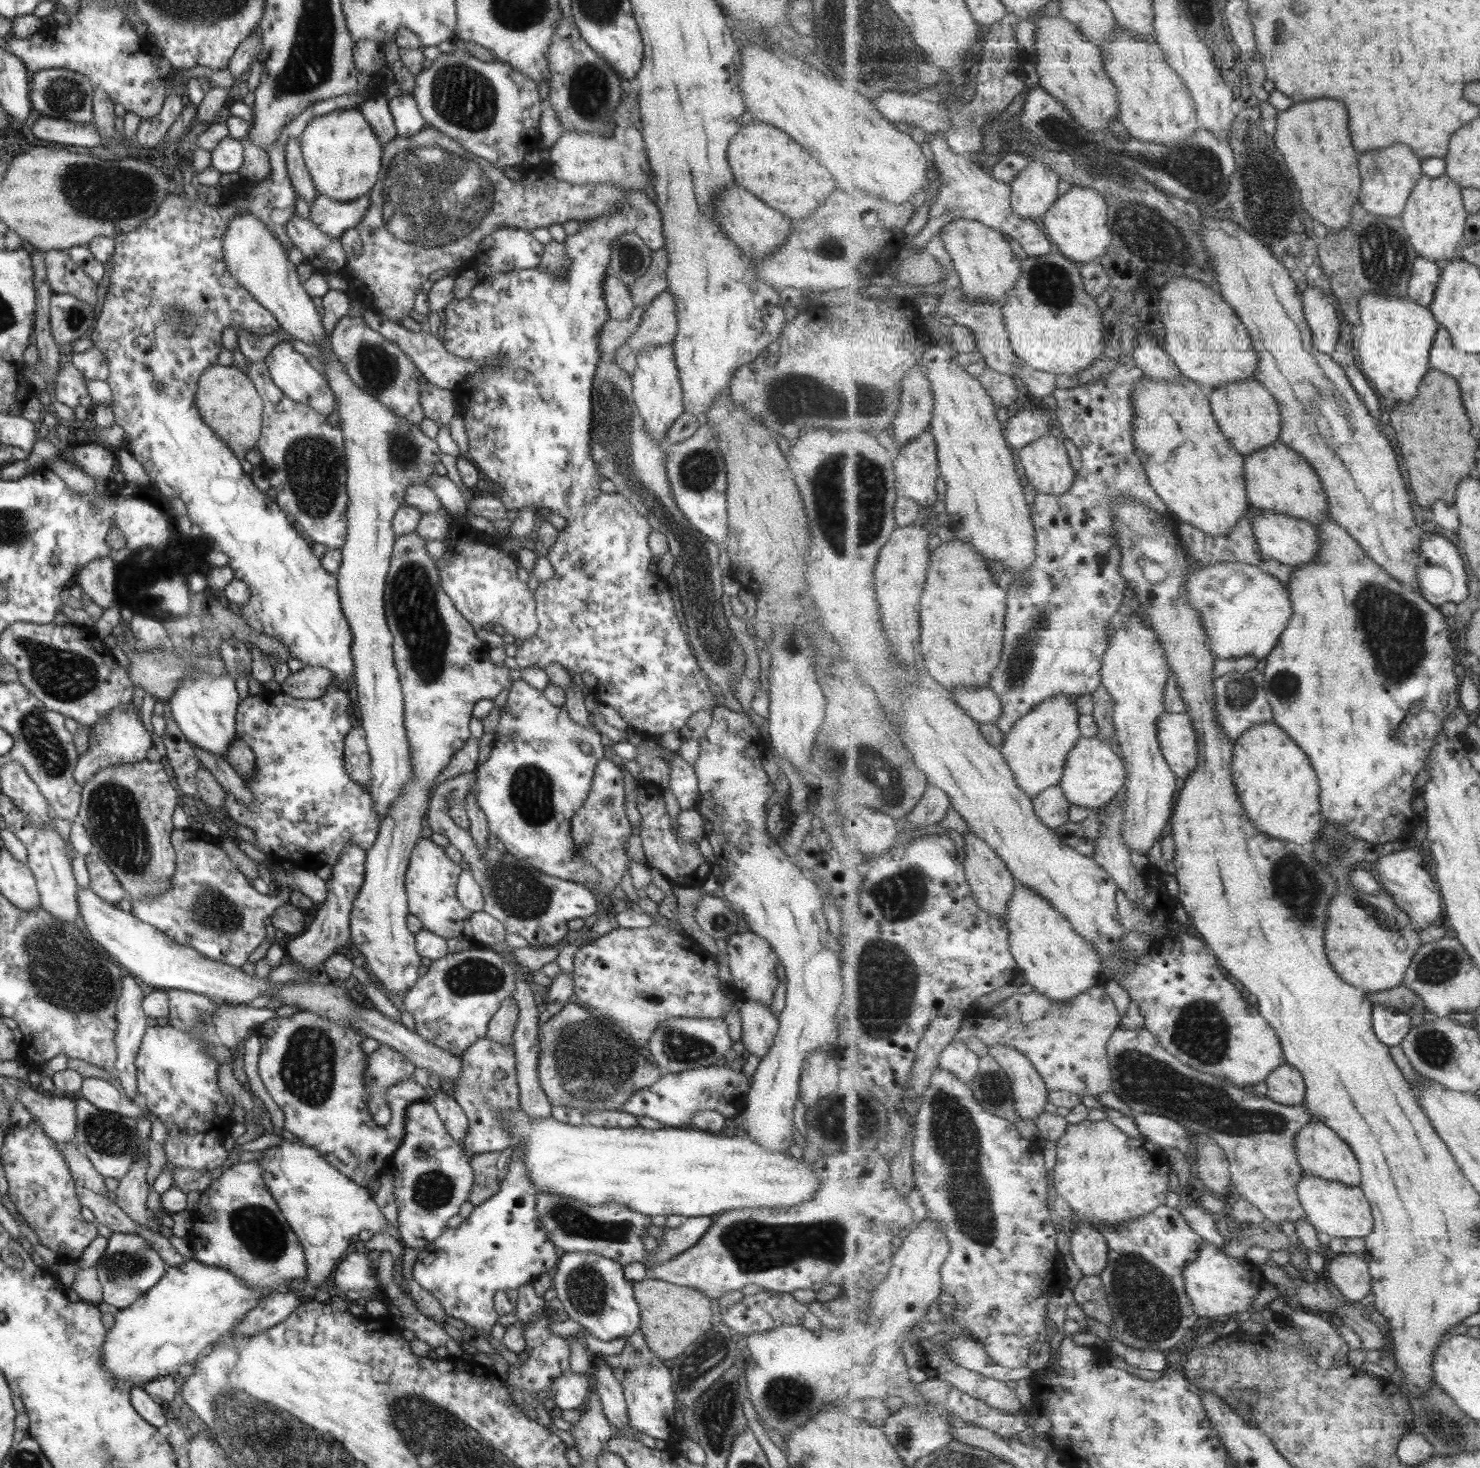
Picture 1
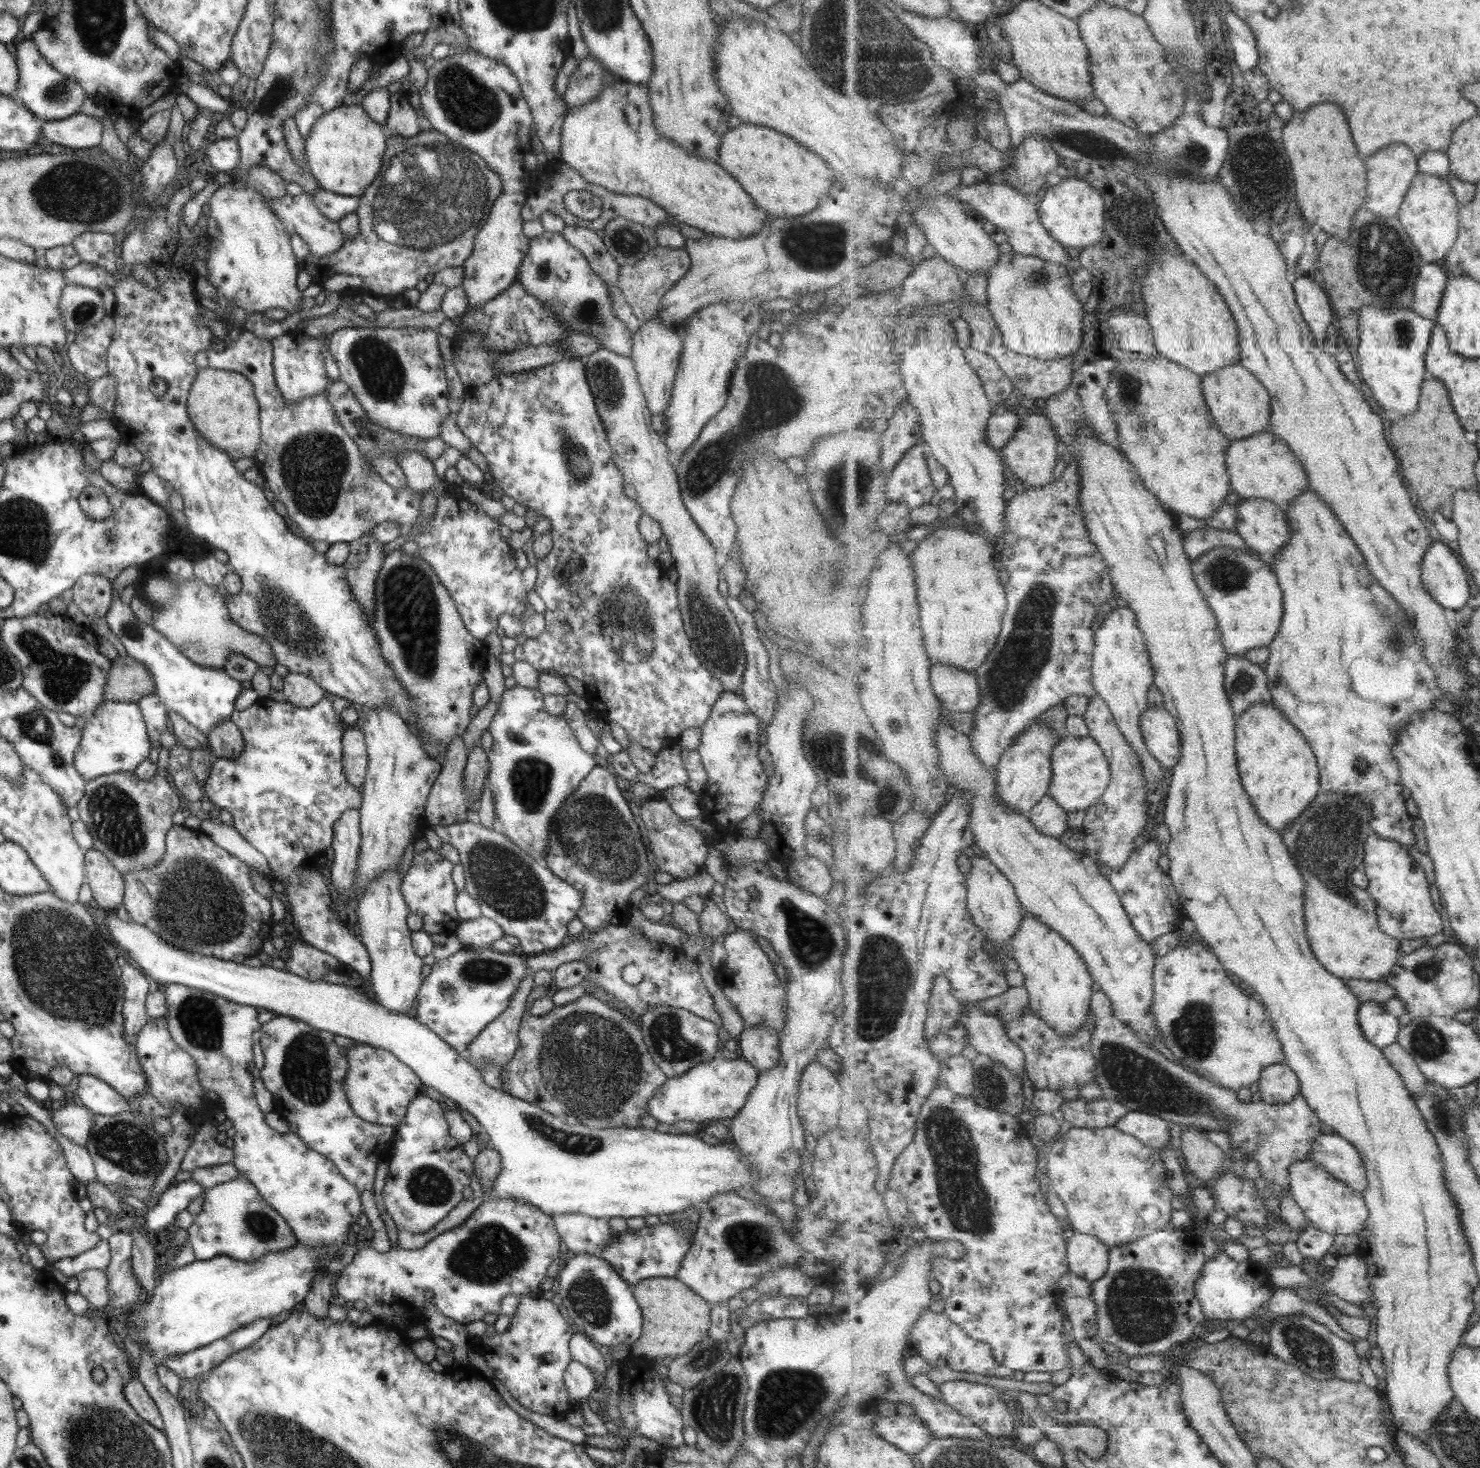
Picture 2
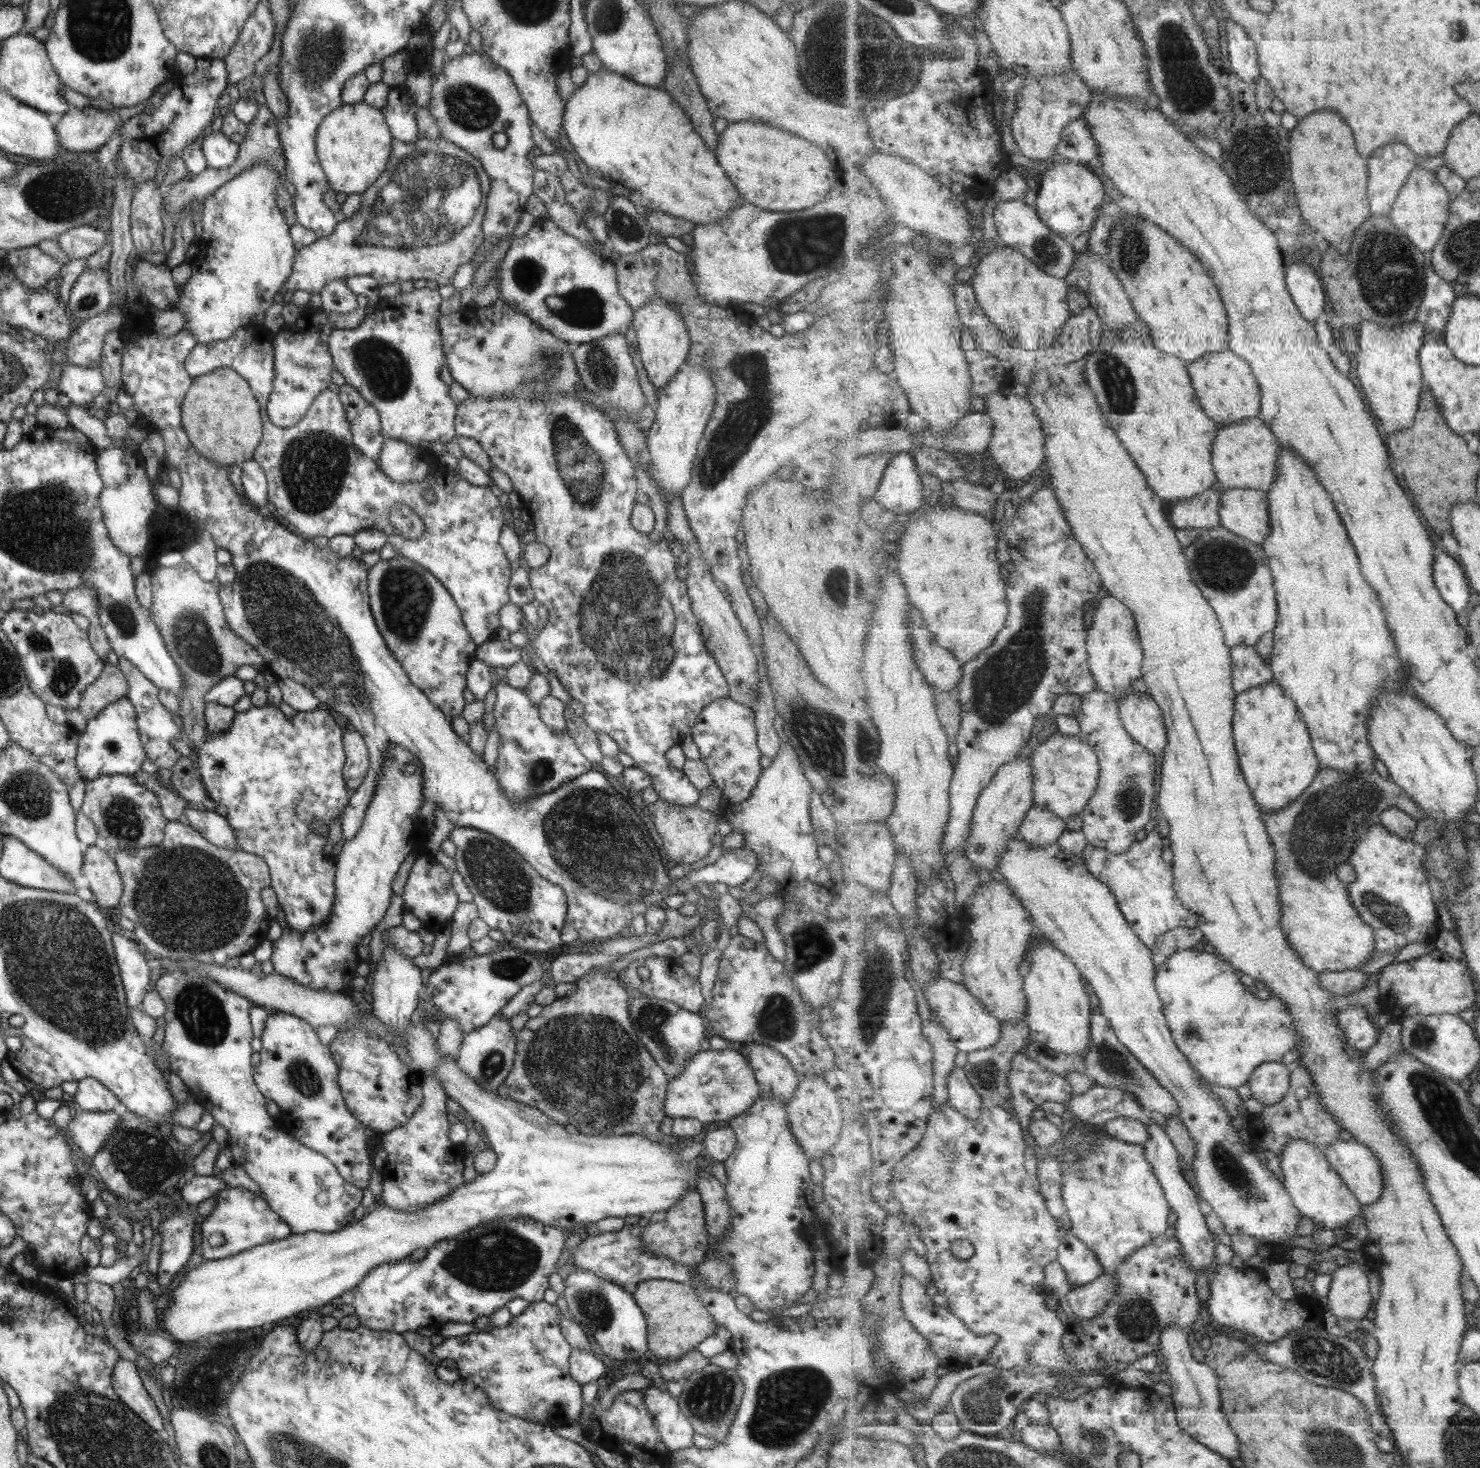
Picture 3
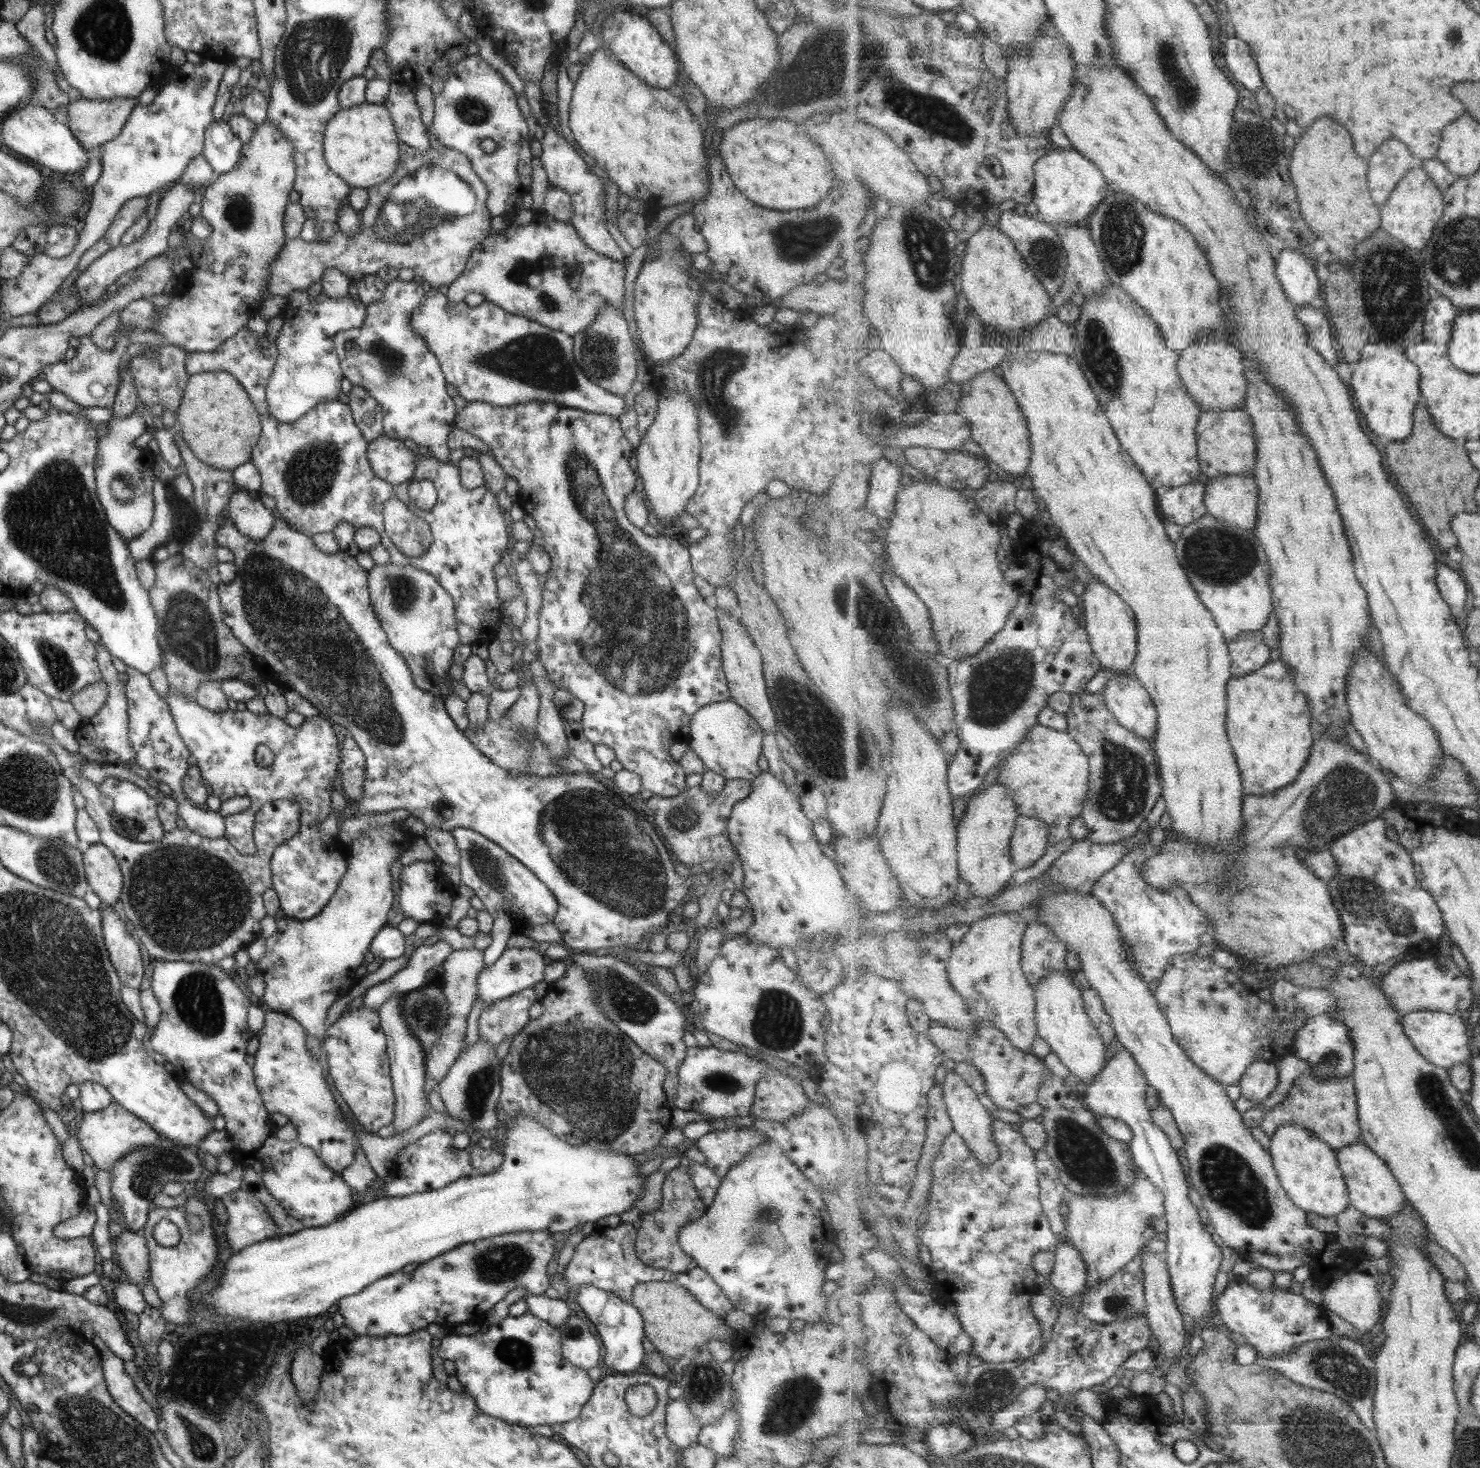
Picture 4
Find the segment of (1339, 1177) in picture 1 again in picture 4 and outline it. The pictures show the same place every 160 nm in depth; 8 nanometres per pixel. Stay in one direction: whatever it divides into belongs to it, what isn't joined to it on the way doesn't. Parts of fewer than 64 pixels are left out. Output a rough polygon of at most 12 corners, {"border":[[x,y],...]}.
{"border":[[1365,1143],[1341,1148],[1355,1208],[1385,1220],[1406,1198],[1388,1162]]}

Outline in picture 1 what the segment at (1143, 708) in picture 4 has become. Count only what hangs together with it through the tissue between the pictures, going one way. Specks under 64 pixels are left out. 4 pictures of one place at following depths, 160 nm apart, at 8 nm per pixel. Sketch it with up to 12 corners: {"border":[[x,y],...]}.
{"border":[[1165,711],[1160,747],[1186,780],[1200,764],[1192,718]]}

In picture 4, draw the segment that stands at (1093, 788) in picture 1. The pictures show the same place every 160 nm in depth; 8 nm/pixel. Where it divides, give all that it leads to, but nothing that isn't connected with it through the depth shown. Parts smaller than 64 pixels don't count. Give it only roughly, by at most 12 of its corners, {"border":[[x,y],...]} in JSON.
{"border":[[1043,726],[1003,762],[1022,816],[1070,837],[1090,789],[1091,759]]}

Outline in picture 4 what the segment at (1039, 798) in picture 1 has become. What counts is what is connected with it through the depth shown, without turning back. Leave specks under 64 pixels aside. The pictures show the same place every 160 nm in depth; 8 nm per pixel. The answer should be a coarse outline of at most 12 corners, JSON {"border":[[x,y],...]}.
{"border":[[1017,818],[1012,857],[1030,868],[1050,846],[1049,825]]}

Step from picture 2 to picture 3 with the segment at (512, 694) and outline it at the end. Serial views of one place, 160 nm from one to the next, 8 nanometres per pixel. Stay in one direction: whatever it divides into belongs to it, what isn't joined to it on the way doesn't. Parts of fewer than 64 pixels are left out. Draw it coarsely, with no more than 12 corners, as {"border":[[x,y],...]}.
{"border":[[500,678],[495,776],[513,804],[591,763]]}

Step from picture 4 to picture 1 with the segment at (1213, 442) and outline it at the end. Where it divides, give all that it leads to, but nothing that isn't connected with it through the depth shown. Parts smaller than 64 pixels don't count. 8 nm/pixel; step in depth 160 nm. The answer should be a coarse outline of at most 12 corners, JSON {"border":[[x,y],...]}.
{"border":[[1277,440],[1244,455],[1255,511],[1333,521],[1316,468]]}

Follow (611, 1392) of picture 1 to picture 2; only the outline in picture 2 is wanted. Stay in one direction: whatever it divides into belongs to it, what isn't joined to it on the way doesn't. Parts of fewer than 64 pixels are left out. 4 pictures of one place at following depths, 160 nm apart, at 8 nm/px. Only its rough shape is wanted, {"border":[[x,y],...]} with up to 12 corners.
{"border":[[580,1332],[568,1340],[570,1359],[591,1369],[600,1394],[606,1365],[598,1346]]}

